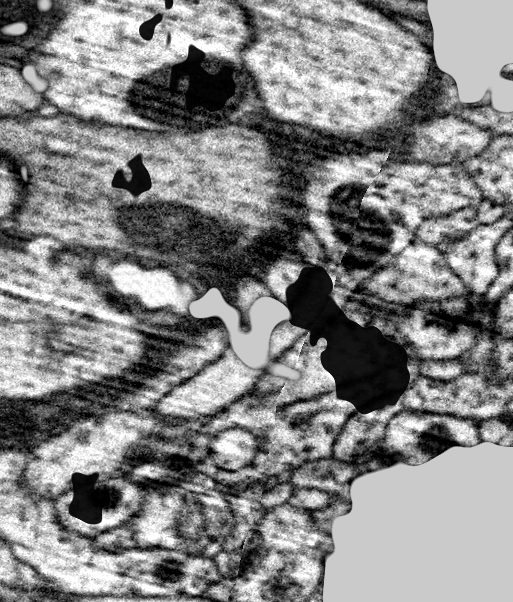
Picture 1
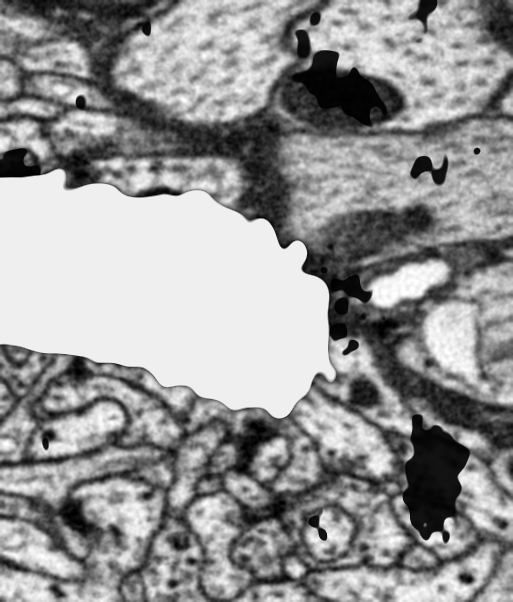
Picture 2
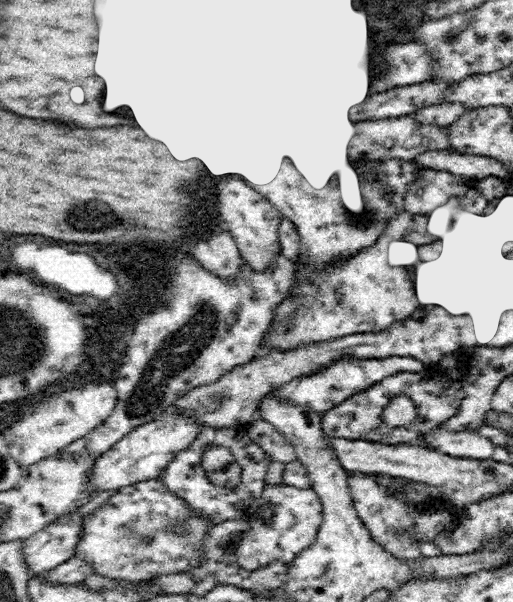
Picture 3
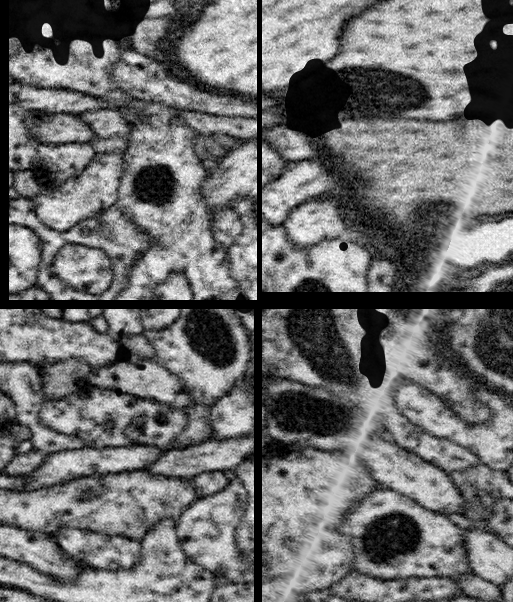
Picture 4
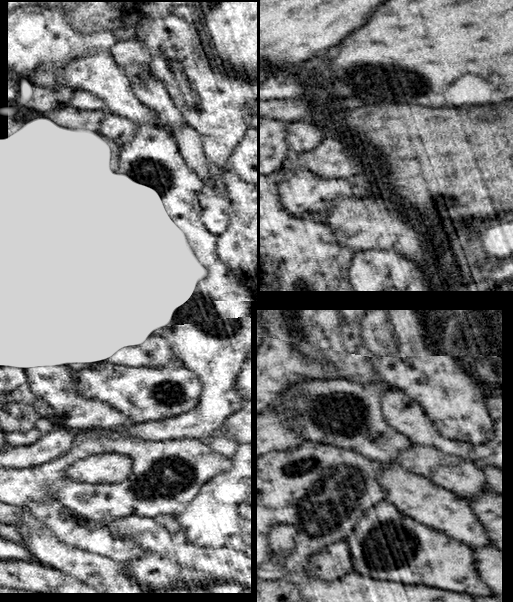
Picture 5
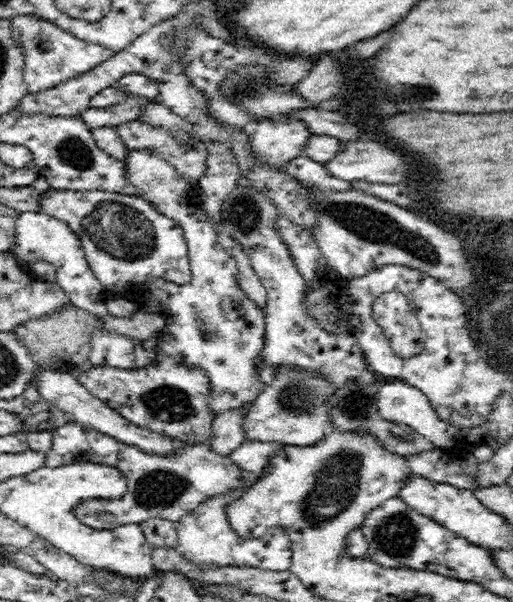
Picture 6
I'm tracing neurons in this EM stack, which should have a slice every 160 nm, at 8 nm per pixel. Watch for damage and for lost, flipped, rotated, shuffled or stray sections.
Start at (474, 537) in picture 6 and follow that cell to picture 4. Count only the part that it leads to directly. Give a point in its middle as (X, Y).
(405, 473)

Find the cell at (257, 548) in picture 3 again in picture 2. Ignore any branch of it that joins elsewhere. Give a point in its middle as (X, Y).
(218, 519)

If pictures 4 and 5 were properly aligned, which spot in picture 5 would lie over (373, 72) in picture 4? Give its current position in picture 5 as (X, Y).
(364, 64)

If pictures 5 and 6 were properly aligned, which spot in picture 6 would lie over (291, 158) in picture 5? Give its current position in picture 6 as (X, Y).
(298, 169)

